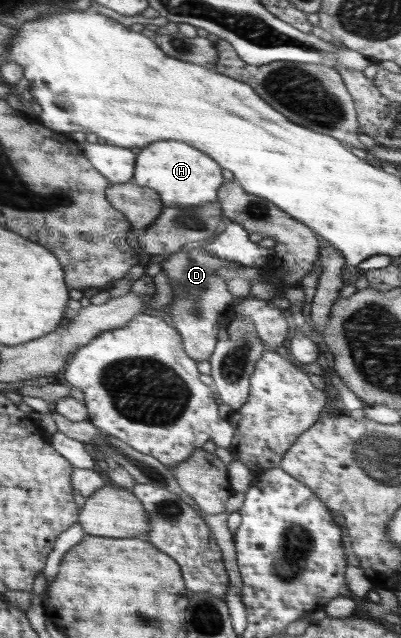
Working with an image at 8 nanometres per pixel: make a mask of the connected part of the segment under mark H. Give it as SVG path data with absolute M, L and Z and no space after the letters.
M155 141L136 154L131 181L140 187L154 189L165 208L196 206L217 201L218 189L225 183L221 169L211 157L187 143Z

